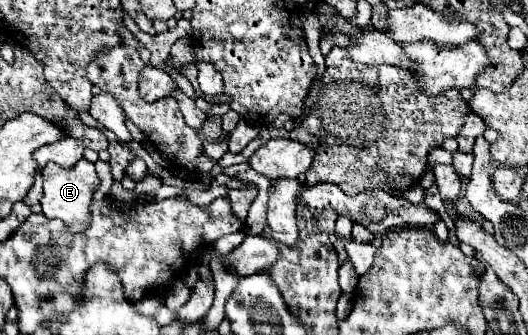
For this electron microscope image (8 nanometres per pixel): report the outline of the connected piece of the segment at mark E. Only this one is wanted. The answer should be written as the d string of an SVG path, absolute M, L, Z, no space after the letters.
M84 160L84 164L76 164L70 170L58 164L46 164L42 170L42 180L44 180L44 198L40 200L40 204L44 216L62 220L70 228L70 232L84 232L88 228L88 210L90 210L92 194L94 188L98 188L100 184L94 164Z

